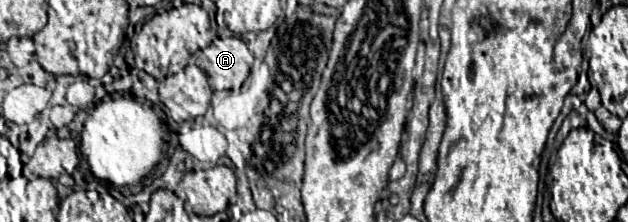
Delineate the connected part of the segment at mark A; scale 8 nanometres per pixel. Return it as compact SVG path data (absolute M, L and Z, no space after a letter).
M214 37L210 45L200 51L198 65L206 71L208 83L214 91L240 89L250 73L254 55L248 51L246 43L238 37L220 39Z

